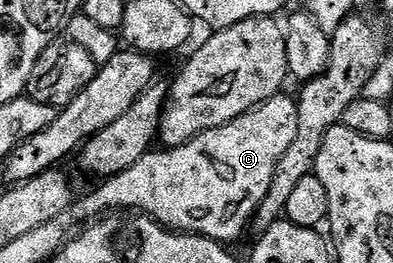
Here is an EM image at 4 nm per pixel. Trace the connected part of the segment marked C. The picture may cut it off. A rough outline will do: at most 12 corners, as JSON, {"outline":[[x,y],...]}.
{"outline":[[267,98],[153,149],[71,207],[232,244],[298,133]]}

